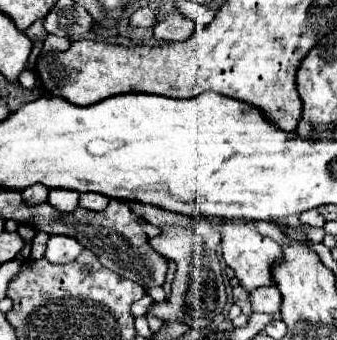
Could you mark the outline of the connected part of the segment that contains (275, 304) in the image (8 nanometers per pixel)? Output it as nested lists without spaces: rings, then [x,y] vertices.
[[[266,286],[266,288],[258,288],[258,292],[250,292],[250,300],[252,300],[252,310],[254,312],[268,312],[268,314],[276,314],[280,310],[280,292],[276,286]]]

